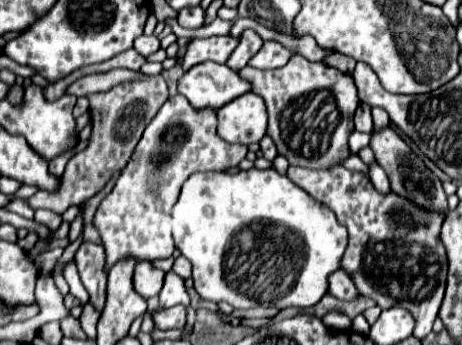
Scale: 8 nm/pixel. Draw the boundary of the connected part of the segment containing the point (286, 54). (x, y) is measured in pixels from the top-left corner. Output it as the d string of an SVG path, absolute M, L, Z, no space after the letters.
M267 40L267 42L263 42L261 50L249 60L249 66L253 66L253 68L281 68L281 66L285 66L285 62L289 58L291 58L291 52L287 48L283 48L275 40Z

